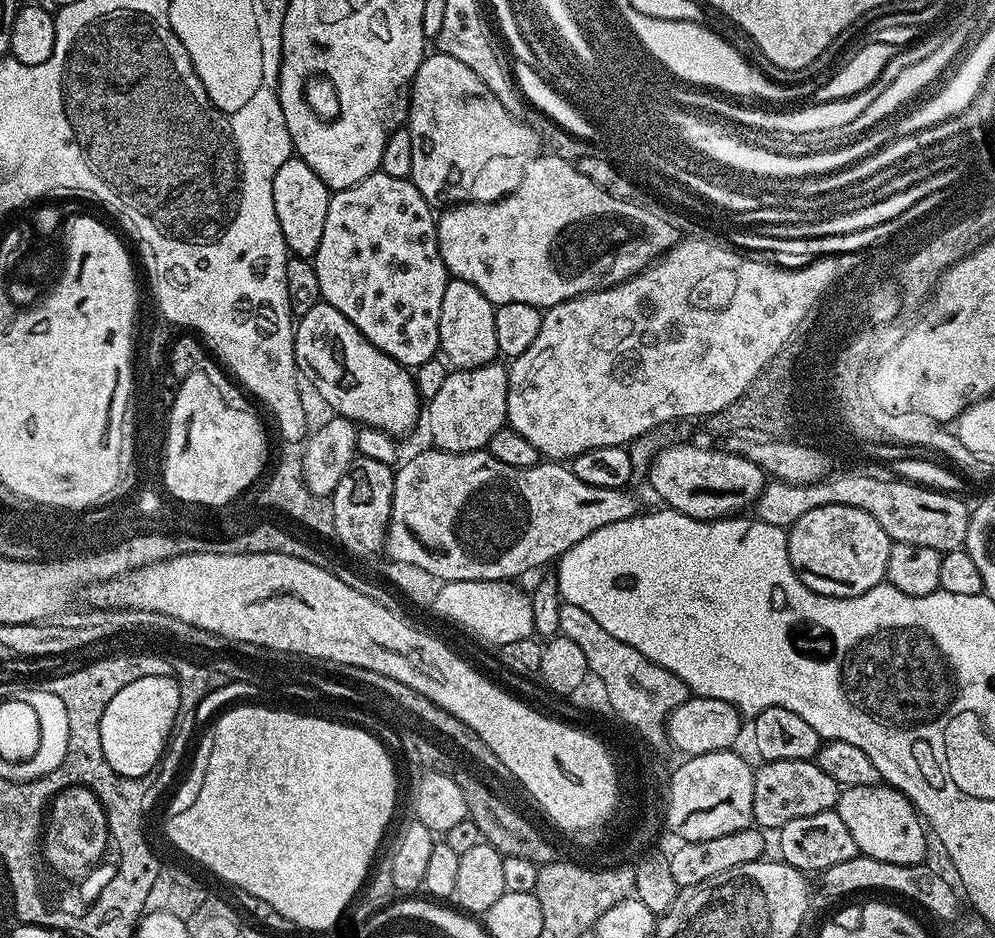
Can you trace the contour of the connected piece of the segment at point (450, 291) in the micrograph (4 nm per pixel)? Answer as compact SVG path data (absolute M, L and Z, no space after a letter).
M449 279L446 286L446 294L442 294L442 314L438 322L438 338L440 339L440 352L443 359L453 369L477 368L483 364L493 363L498 356L498 337L494 331L494 314L496 305L492 304L478 286L474 286L465 280Z

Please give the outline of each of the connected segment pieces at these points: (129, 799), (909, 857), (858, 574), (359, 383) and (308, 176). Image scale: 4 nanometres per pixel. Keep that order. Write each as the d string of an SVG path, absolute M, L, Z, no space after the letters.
M168 741L163 759L146 774L133 777L119 775L112 767L107 766L102 770L95 770L94 780L88 784L106 809L111 837L117 837L124 842L126 880L134 880L130 882L130 892L134 892L136 888L138 899L146 898L162 867L162 862L159 862L150 850L148 840L144 836L144 817L149 814L154 802L173 780L182 760L186 758L188 749L187 744L180 744L180 748L176 748L176 744Z
M881 782L870 786L844 788L834 810L838 818L846 822L846 830L850 830L854 842L858 842L861 854L895 864L925 863L924 855L928 852L929 840L925 821L916 811L916 807L891 784Z
M818 506L818 510L810 510L802 514L798 522L787 529L788 553L794 570L806 582L810 590L814 590L819 596L861 596L866 594L874 586L885 583L890 562L890 550L893 540L866 514L866 510L858 510L854 506Z
M318 303L314 310L306 310L306 314L299 317L294 324L294 350L296 351L296 366L299 372L314 382L315 388L323 395L335 415L344 416L355 421L357 425L370 428L381 428L392 436L403 437L403 432L408 432L416 424L416 419L422 416L422 401L413 373L394 358L390 358L378 346L374 346L334 306Z
M299 158L278 166L278 174L274 174L274 214L278 214L278 226L282 226L282 238L292 256L315 257L318 242L322 242L322 226L326 226L329 195L322 178Z

